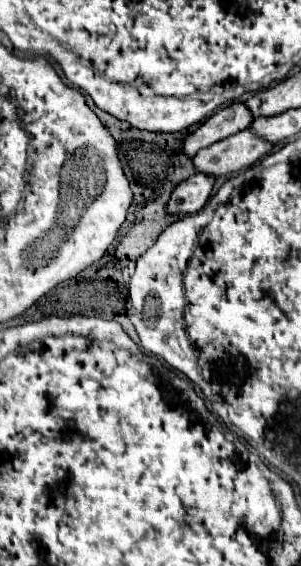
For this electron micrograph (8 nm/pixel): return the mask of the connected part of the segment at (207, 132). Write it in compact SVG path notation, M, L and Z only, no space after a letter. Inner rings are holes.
M233 102L231 106L219 110L211 118L207 118L207 122L201 128L197 128L193 134L189 134L183 148L189 156L195 156L201 148L207 148L217 140L223 140L235 132L245 130L251 122L253 122L253 116L249 114L247 104Z

